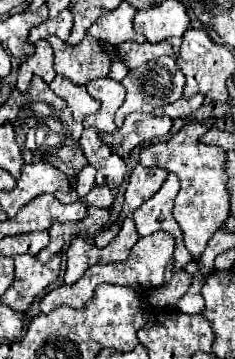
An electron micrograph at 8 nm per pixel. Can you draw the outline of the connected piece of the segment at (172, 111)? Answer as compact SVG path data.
M196 95L196 97L192 97L192 99L184 99L184 97L182 97L182 99L178 99L178 101L172 103L172 105L154 109L152 113L154 113L154 115L168 115L168 117L172 117L172 119L178 119L178 117L186 117L186 115L194 113L194 111L202 105L202 101L204 101L202 95Z

